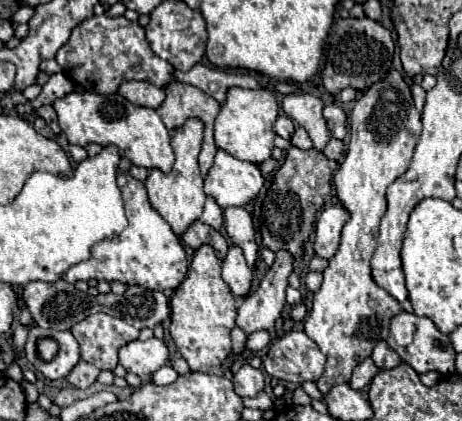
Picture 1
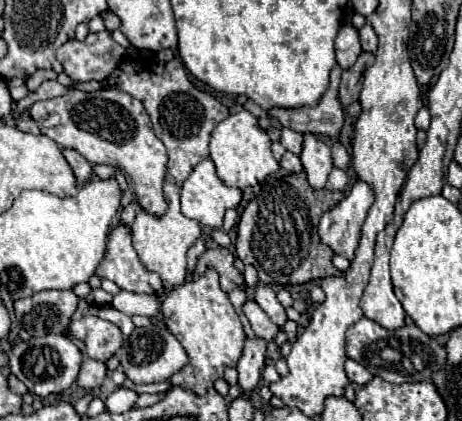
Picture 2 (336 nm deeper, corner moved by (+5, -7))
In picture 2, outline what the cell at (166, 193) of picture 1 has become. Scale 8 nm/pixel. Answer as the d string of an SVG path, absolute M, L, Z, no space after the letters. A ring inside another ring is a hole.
M165 180L163 190L165 190L165 200L169 204L167 212L163 216L155 216L147 210L139 210L131 230L133 230L133 246L135 246L143 266L147 270L157 272L161 276L163 284L165 284L165 290L169 290L169 288L175 288L181 282L185 282L185 276L187 276L187 250L201 236L201 224L183 216L181 206L179 206L179 194L181 194L179 184L175 184L171 180Z

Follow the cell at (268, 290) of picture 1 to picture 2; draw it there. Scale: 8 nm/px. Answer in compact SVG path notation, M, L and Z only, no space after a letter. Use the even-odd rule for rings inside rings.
M261 336L245 338L243 356L237 364L239 384L243 388L241 396L245 396L245 398L249 396L249 392L257 386L257 382L261 378L261 370L265 366L265 352L267 352L267 340L263 340Z

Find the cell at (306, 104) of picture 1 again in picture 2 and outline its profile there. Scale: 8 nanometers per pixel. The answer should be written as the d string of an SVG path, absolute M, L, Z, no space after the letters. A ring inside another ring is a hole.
M305 134L303 136L301 162L303 162L305 174L309 178L309 184L317 186L317 188L323 188L325 182L327 182L329 170L333 168L329 146L319 136Z

